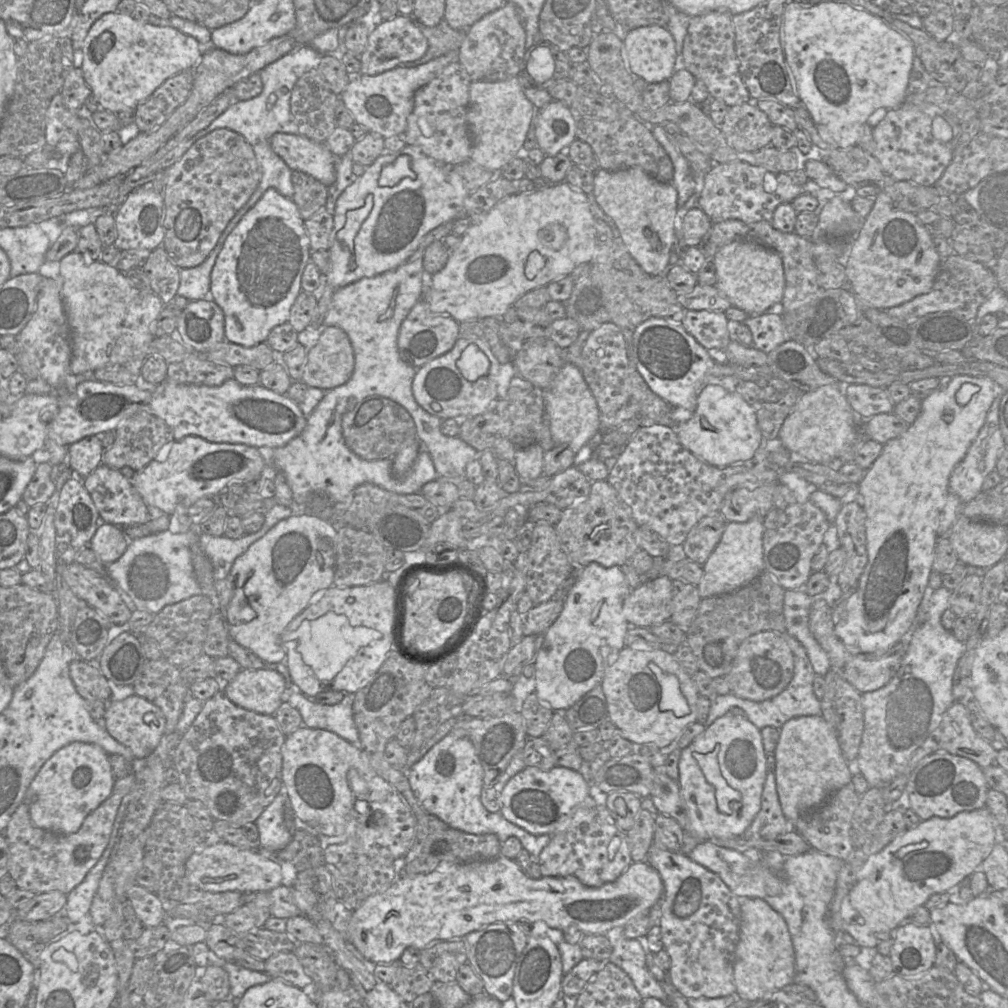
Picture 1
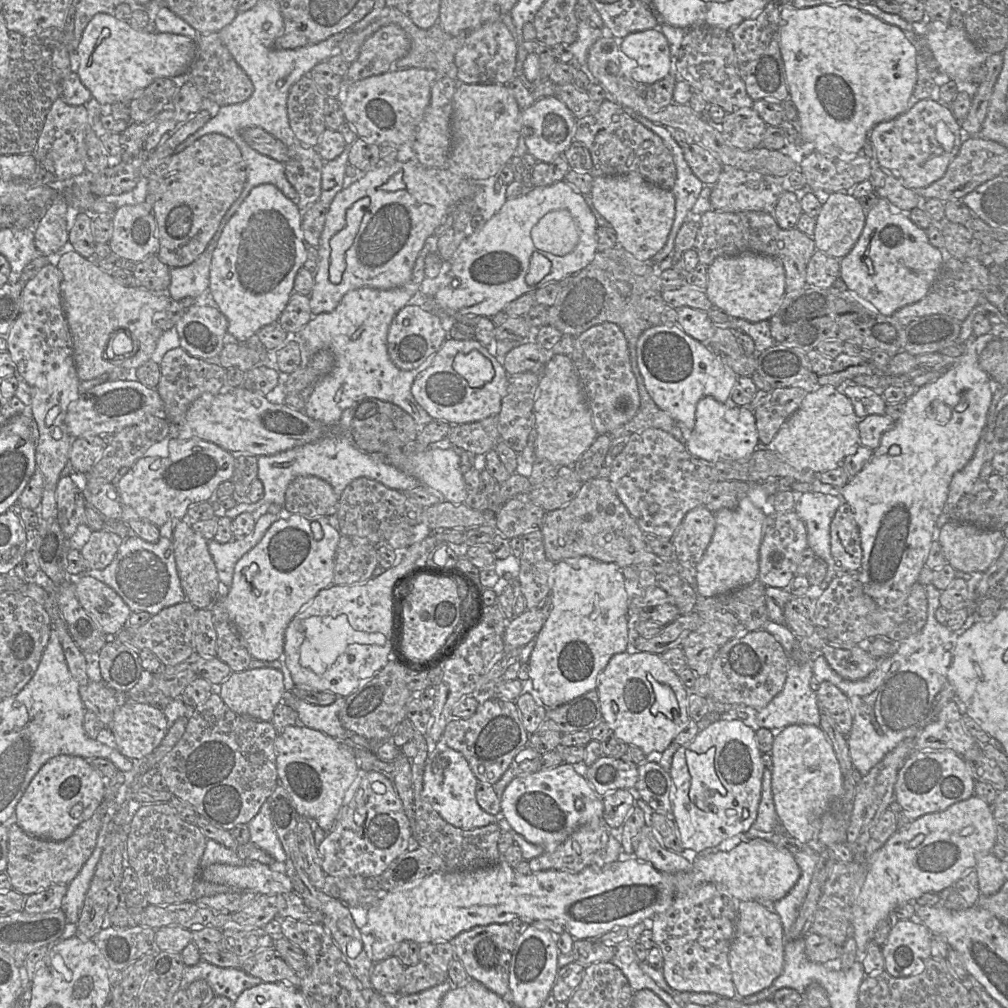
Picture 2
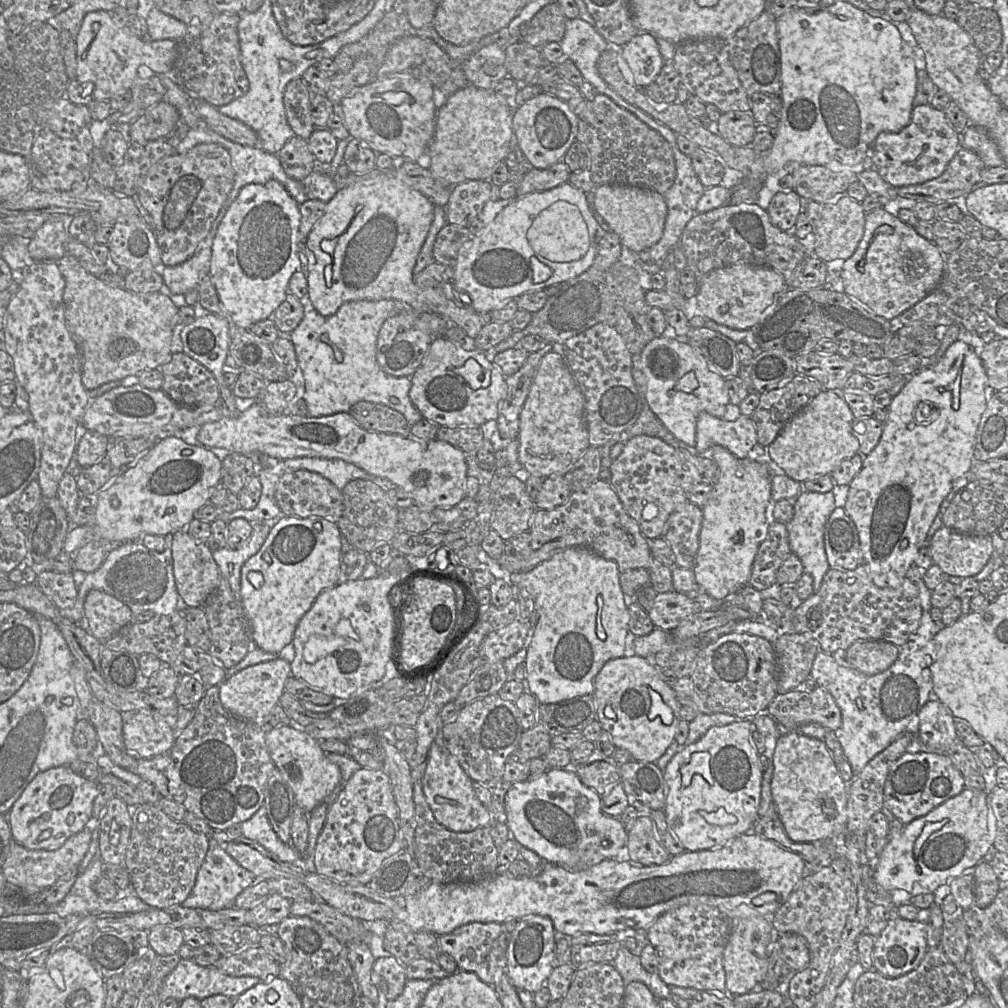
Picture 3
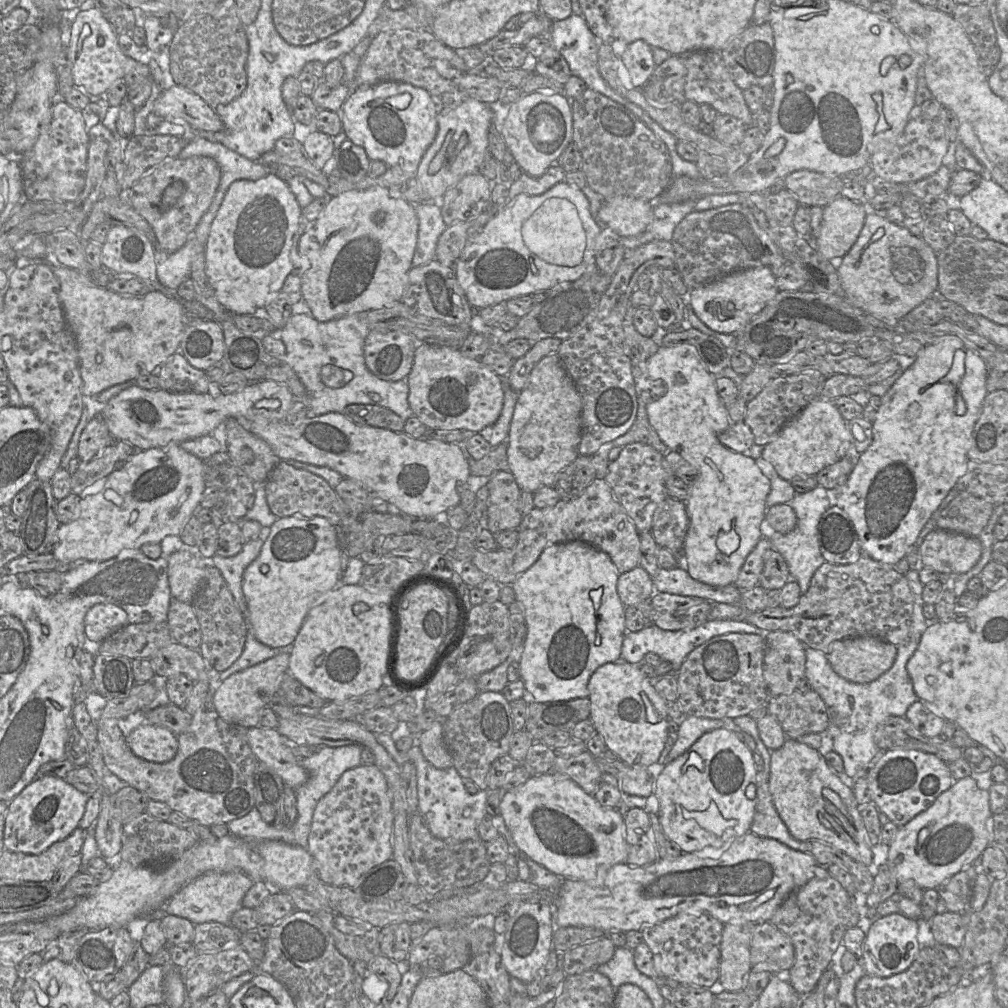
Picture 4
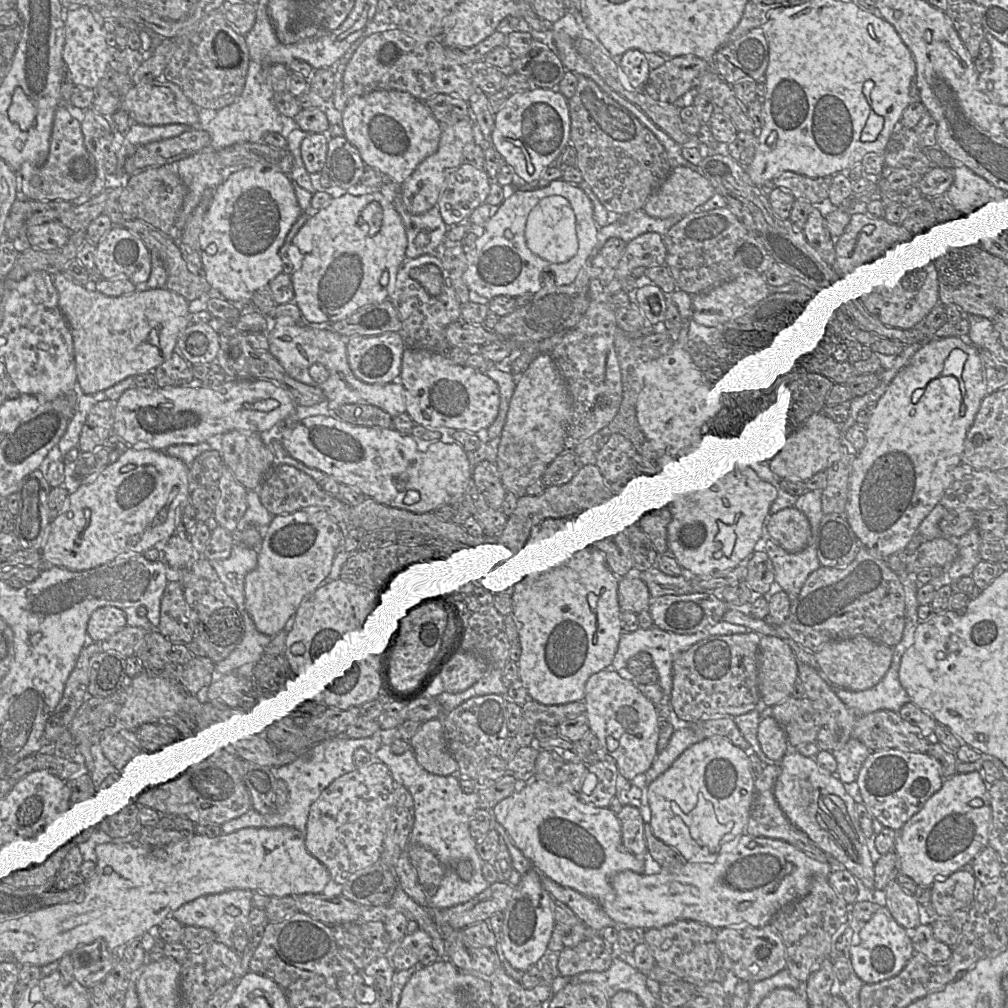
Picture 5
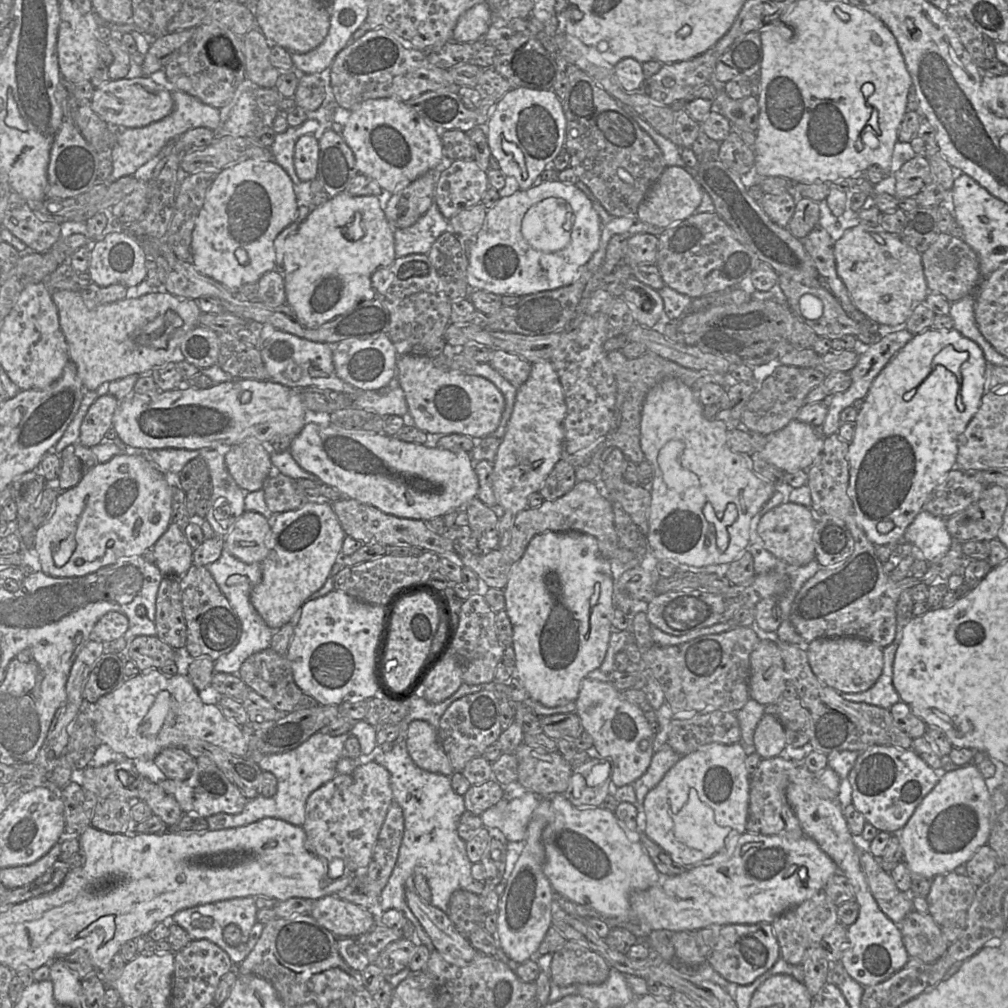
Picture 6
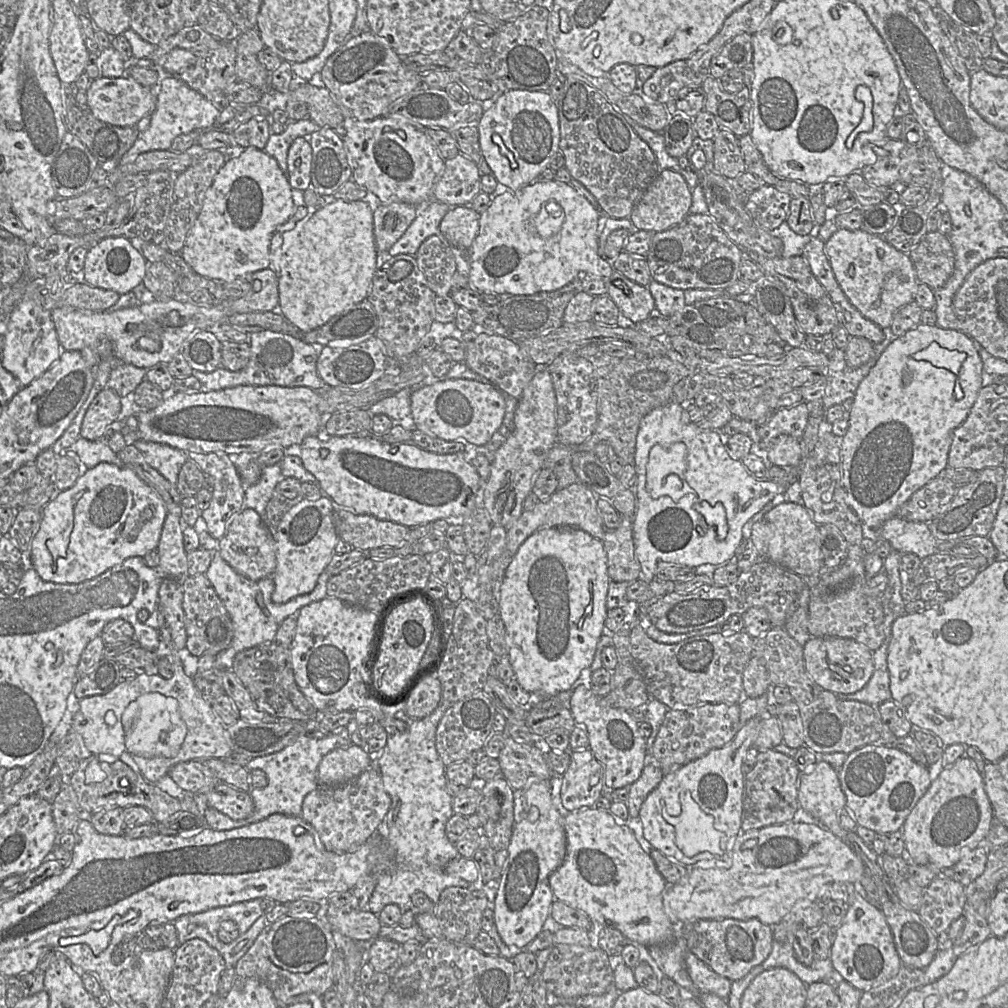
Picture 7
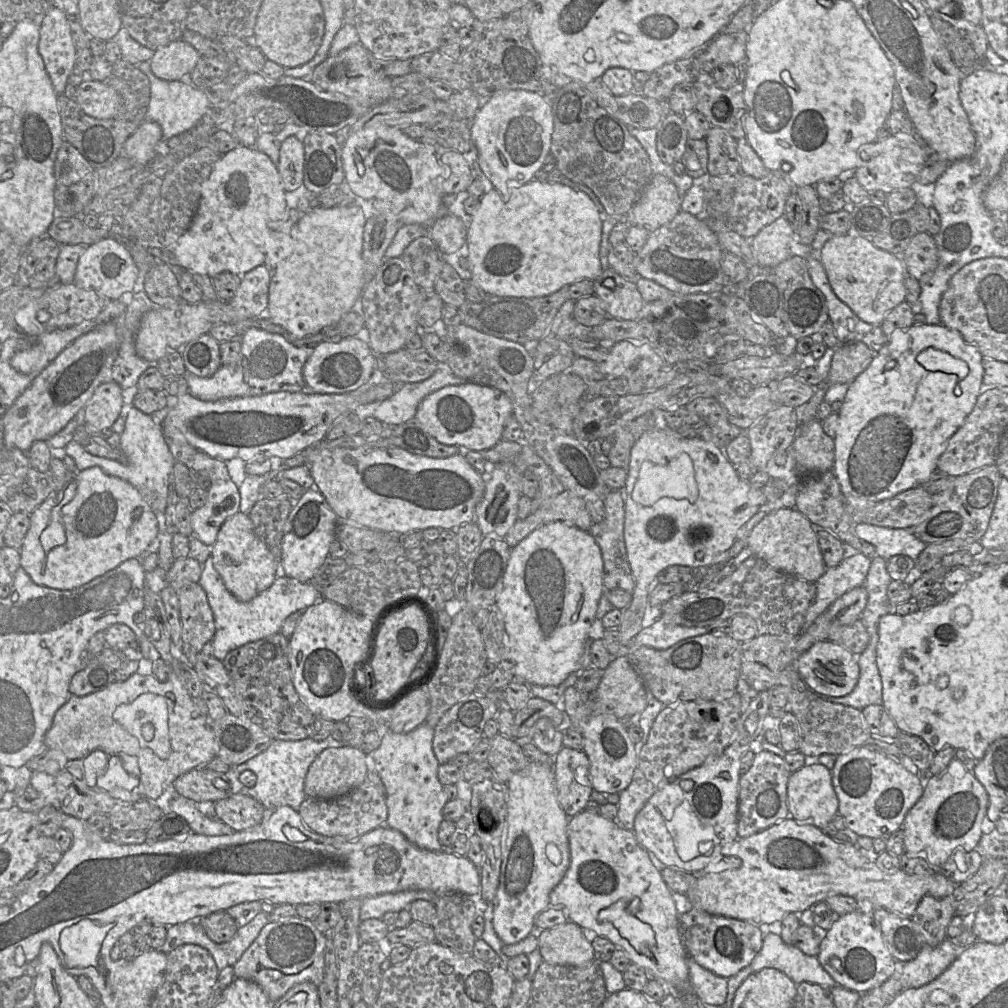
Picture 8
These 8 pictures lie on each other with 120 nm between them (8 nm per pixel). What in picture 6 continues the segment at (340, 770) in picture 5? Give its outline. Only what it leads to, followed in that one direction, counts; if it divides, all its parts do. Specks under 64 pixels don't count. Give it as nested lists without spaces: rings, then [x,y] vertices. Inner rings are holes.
[[[364,720],[357,721],[351,730],[339,736],[331,736],[325,730],[311,735],[297,748],[283,753],[266,754],[258,763],[262,771],[273,773],[277,779],[277,792],[273,797],[259,795],[249,799],[241,813],[230,815],[219,813],[206,818],[209,830],[223,830],[247,826],[263,818],[271,817],[286,821],[295,826],[303,826],[305,821],[306,801],[310,794],[323,784],[337,776],[336,764],[344,756],[346,740],[354,736],[358,739],[361,753],[370,754],[378,745],[377,730]]]

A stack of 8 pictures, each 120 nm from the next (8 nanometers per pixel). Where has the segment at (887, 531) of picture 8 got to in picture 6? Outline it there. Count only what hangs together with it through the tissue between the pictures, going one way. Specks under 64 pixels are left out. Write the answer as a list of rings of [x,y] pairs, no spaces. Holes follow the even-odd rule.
[[[922,511],[904,534],[904,541],[912,544],[915,552],[928,563],[938,561],[951,549],[952,536],[945,520],[928,511]]]

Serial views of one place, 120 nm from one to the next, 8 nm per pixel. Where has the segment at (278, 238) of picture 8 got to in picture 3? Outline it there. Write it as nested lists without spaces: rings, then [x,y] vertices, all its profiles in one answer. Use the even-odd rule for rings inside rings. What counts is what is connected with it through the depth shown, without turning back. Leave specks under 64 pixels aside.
[[[390,172],[338,190],[326,203],[323,216],[306,238],[307,297],[313,308],[321,316],[329,317],[347,302],[394,300],[398,302],[398,312],[427,312],[427,307],[414,283],[413,270],[433,221],[434,207],[426,196],[410,188]]]

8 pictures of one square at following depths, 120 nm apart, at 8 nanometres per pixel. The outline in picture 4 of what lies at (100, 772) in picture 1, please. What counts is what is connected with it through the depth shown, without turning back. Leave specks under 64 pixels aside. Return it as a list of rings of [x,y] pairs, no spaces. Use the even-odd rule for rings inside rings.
[[[35,778],[9,803],[4,827],[5,849],[39,855],[56,842],[64,840],[79,827],[89,796],[62,778]]]

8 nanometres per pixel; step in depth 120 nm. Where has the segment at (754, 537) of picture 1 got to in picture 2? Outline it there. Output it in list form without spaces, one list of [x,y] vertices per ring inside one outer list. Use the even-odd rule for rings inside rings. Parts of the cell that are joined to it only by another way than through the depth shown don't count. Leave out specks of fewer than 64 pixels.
[[[759,485],[751,486],[736,509],[722,508],[714,513],[715,529],[705,553],[696,565],[697,595],[709,598],[750,585],[758,578],[759,552],[766,516],[761,511],[768,496]]]

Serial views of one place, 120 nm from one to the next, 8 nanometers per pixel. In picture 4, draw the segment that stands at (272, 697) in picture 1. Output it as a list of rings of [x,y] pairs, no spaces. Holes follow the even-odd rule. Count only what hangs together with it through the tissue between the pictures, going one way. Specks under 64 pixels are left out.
[[[280,653],[259,664],[229,676],[222,683],[216,684],[213,697],[214,706],[219,716],[227,723],[244,728],[259,726],[261,711],[271,698],[278,693],[281,677],[288,672],[289,653]]]

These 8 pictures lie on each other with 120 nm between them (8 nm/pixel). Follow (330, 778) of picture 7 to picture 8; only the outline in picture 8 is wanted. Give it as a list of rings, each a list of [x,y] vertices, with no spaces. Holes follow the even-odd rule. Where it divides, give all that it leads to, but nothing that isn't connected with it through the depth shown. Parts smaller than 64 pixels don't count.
[[[343,745],[324,749],[312,762],[306,774],[304,792],[307,798],[332,799],[356,788],[366,780],[369,756],[355,746]]]

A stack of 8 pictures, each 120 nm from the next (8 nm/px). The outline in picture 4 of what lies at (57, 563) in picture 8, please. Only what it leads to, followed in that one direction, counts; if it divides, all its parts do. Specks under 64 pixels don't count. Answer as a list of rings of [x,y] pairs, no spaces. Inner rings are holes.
[[[172,444],[165,447],[150,448],[146,450],[136,450],[121,469],[114,470],[107,477],[106,483],[99,493],[81,498],[79,504],[79,516],[72,522],[62,523],[60,525],[52,554],[59,562],[106,561],[116,557],[123,549],[141,549],[141,546],[147,543],[160,544],[166,536],[180,534],[189,518],[194,515],[195,510],[198,506],[200,506],[200,501],[205,488],[203,460],[185,451],[179,446],[179,444]]]

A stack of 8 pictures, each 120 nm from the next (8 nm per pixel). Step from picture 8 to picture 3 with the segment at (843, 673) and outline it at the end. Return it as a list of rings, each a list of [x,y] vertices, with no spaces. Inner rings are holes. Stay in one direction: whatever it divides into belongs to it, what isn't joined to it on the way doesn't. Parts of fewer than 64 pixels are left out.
[[[858,640],[841,653],[843,662],[866,675],[887,670],[898,655],[898,646],[879,640]]]

